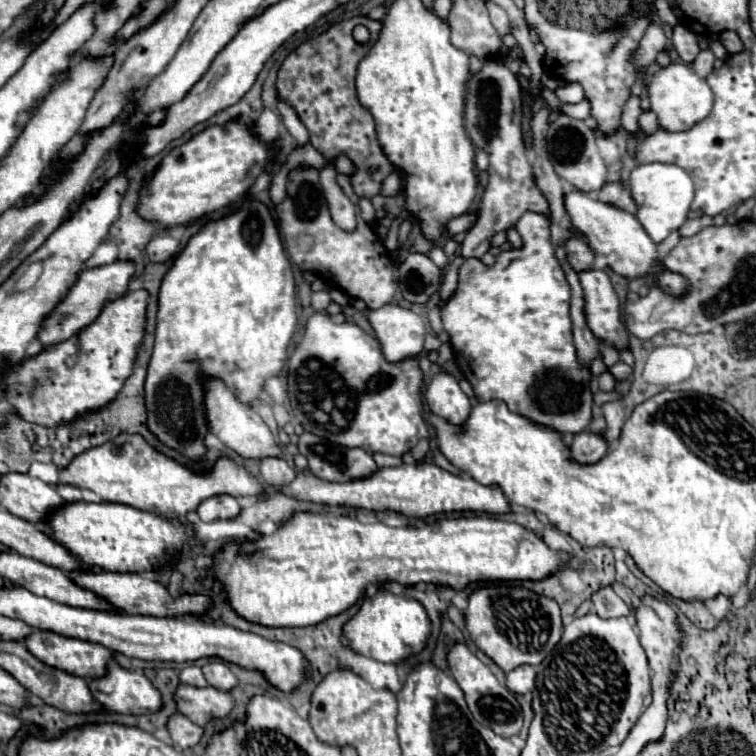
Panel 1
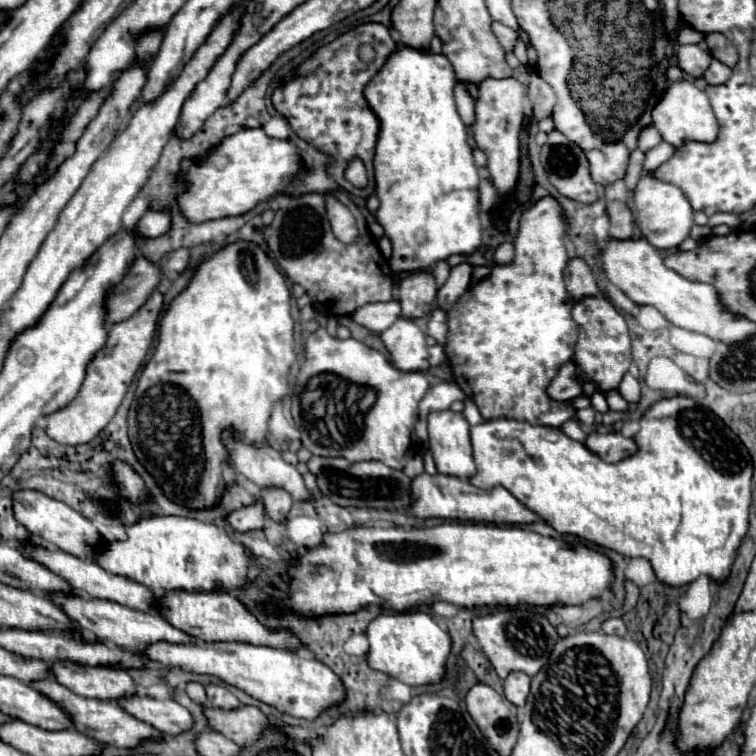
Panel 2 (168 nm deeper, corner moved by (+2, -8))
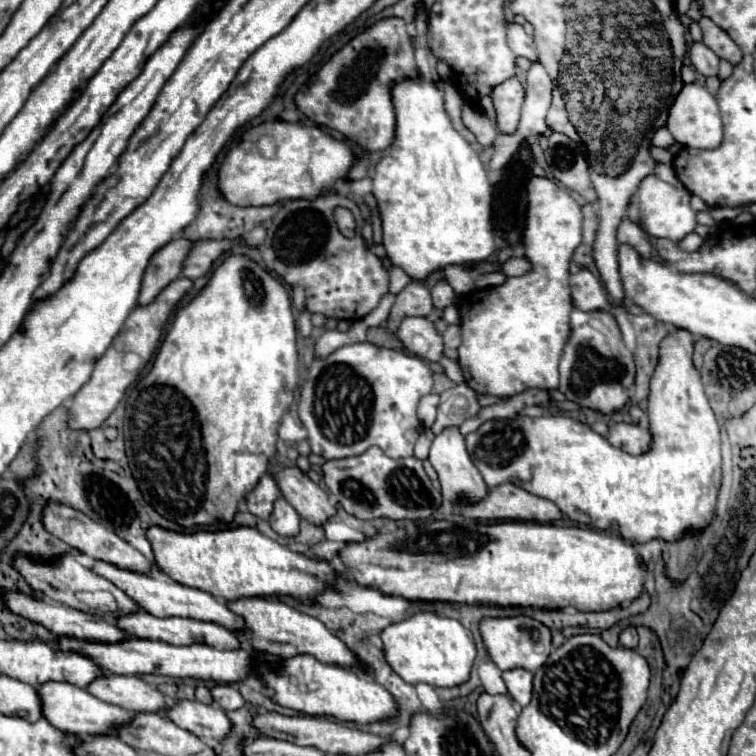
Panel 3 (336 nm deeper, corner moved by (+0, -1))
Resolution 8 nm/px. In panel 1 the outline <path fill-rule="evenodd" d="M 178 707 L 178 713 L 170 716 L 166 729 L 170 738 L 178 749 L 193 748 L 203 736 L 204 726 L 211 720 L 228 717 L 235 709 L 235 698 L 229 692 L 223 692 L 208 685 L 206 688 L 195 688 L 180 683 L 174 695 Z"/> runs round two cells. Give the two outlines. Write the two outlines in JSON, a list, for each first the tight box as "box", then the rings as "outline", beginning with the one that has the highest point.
[{"box":[174,683,235,727],"outline":[[[180,683],[174,698],[178,713],[201,727],[207,726],[215,718],[228,717],[235,709],[235,698],[229,692],[217,690],[210,685],[206,688],[195,688]]]},{"box":[166,713,204,749],"outline":[[[175,713],[170,716],[166,729],[178,749],[193,748],[203,736],[204,728],[188,720],[187,716]]]}]

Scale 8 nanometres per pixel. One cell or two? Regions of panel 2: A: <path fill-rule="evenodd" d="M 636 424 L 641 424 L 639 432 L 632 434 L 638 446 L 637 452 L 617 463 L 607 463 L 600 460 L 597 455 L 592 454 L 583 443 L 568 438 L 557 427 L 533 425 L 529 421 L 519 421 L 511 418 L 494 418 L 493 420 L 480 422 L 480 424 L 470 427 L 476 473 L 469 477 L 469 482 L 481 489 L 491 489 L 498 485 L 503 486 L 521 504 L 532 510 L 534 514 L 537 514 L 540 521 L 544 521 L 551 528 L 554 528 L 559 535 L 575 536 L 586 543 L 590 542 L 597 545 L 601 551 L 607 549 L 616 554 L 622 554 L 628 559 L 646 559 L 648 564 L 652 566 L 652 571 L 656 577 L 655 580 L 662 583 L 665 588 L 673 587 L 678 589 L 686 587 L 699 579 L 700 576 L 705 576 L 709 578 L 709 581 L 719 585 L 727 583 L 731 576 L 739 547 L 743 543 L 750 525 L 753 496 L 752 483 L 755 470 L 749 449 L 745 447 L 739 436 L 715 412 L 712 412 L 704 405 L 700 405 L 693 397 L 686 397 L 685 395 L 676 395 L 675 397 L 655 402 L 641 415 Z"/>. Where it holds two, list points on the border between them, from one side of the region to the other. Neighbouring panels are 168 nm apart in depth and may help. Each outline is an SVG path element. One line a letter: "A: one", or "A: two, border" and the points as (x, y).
A: one

